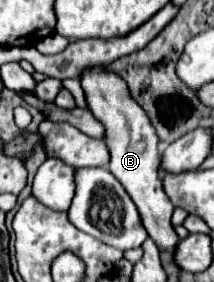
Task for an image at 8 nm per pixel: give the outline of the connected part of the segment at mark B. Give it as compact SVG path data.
M90 67L80 75L80 85L86 93L88 109L100 119L106 127L106 145L110 149L110 173L126 187L126 193L132 197L134 205L138 207L142 225L146 227L150 239L156 243L160 251L174 253L178 245L178 235L170 223L174 205L166 197L162 189L162 181L158 175L160 167L160 153L158 153L158 137L148 123L148 115L142 107L128 95L128 85L116 73L104 67Z

